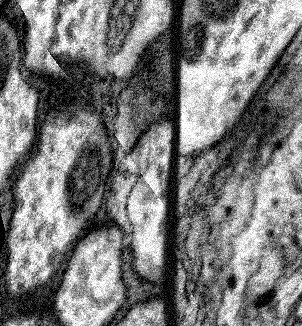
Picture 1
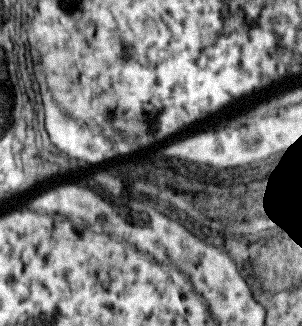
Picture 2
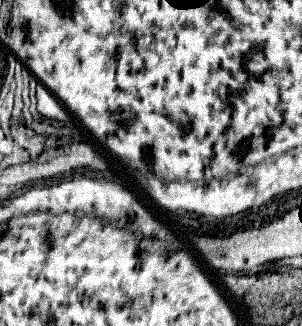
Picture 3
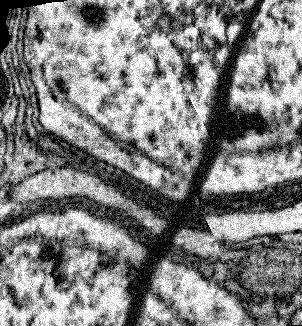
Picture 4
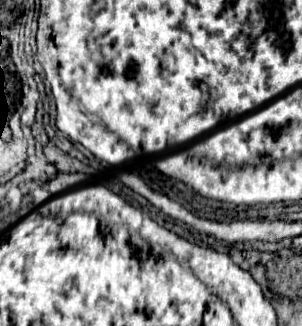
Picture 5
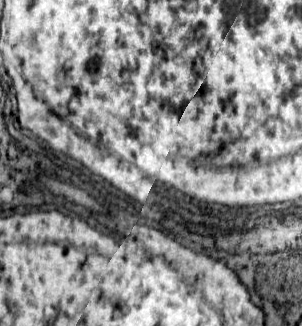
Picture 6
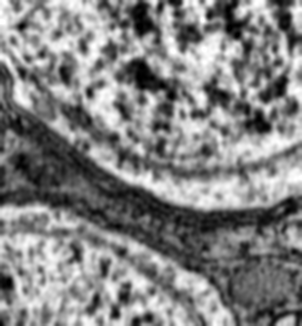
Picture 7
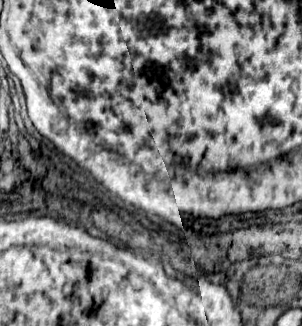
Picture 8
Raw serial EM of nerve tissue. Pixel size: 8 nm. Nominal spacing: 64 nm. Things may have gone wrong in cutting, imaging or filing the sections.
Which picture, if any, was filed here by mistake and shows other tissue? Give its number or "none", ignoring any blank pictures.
1

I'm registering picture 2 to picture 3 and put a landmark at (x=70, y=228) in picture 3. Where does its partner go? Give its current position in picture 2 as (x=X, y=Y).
(x=49, y=231)

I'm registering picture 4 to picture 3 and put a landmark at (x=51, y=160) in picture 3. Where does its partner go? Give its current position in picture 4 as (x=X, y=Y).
(x=53, y=179)

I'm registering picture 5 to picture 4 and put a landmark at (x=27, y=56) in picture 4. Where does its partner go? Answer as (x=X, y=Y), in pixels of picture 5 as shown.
(x=43, y=53)

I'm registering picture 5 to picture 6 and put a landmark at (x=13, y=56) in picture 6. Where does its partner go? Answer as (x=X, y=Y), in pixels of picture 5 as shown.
(x=48, y=57)

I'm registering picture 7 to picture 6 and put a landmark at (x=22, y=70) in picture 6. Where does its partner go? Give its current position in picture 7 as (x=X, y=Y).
(x=13, y=55)

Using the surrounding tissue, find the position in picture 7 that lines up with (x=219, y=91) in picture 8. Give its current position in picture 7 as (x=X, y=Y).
(x=207, y=94)

